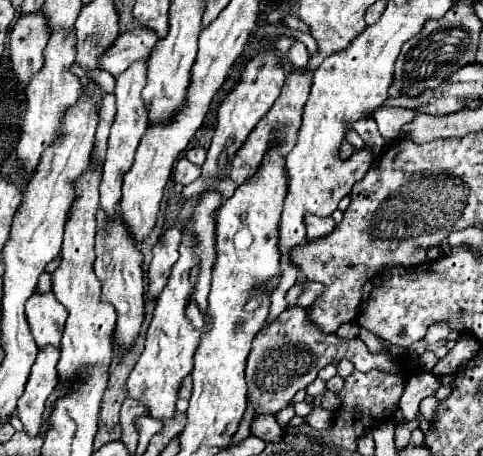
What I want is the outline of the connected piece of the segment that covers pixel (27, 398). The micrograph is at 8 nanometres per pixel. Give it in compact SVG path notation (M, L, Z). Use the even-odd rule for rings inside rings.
M48 345L38 349L32 373L26 383L26 391L18 401L18 417L24 423L24 431L28 435L38 435L44 403L58 383L58 371L56 371L58 357L60 357L58 347Z

